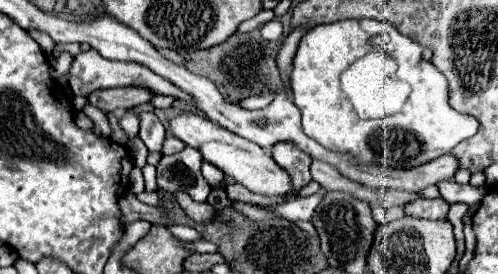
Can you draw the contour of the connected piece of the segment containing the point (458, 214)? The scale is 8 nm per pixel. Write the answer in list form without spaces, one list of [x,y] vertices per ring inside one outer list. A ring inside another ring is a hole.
[[[455,204],[455,206],[451,206],[451,210],[449,210],[449,222],[453,224],[453,228],[455,228],[455,240],[457,240],[457,256],[461,258],[463,256],[463,252],[465,252],[465,242],[463,242],[463,224],[461,224],[461,218],[463,218],[463,214],[469,210],[469,206],[465,206],[465,204]]]

